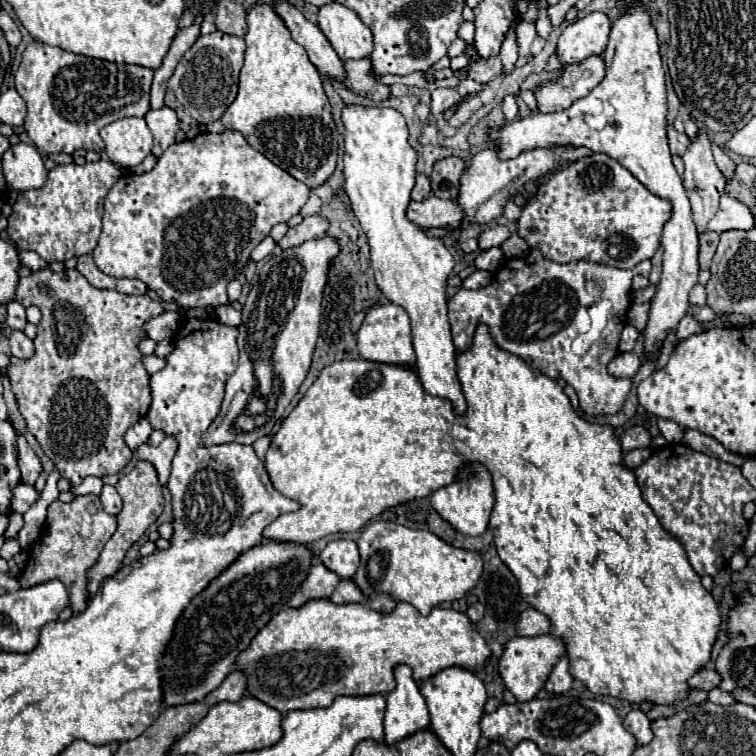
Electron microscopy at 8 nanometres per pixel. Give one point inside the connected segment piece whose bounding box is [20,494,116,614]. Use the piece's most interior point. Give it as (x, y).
(75, 532)

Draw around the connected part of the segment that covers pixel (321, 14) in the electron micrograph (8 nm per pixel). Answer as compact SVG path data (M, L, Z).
M340 2L324 4L318 10L318 26L342 60L368 58L372 52L370 28Z

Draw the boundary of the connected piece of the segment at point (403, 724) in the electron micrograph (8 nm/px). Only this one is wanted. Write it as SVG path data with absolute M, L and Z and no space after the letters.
M396 666L396 688L386 694L386 718L384 718L384 744L392 746L418 730L428 728L430 716L426 700L412 678L412 668Z

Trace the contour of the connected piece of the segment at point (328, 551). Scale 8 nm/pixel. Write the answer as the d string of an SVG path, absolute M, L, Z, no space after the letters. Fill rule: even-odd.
M334 540L322 550L320 562L332 568L340 578L352 578L360 564L358 546L354 540Z

